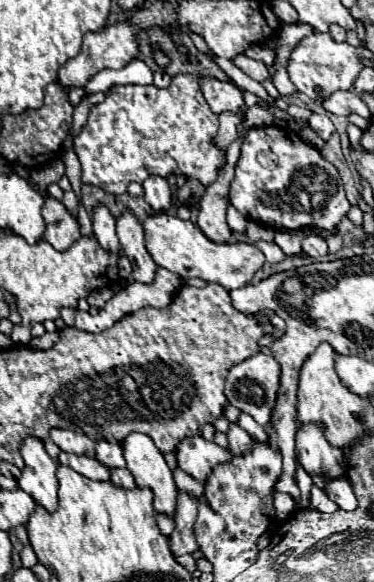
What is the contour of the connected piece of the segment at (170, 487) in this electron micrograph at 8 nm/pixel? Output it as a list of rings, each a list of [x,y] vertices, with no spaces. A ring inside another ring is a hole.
[[[130,434],[124,442],[126,468],[132,472],[138,488],[150,488],[154,494],[154,514],[172,516],[176,510],[178,488],[172,470],[166,466],[162,452],[146,434]]]

